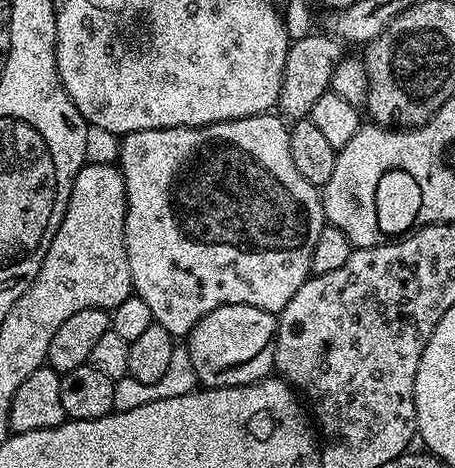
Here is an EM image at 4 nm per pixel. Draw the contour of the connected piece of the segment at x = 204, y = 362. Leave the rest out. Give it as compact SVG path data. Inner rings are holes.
M219 305L206 314L186 338L197 382L206 389L221 389L252 385L269 376L276 363L276 318L277 314L249 305Z

